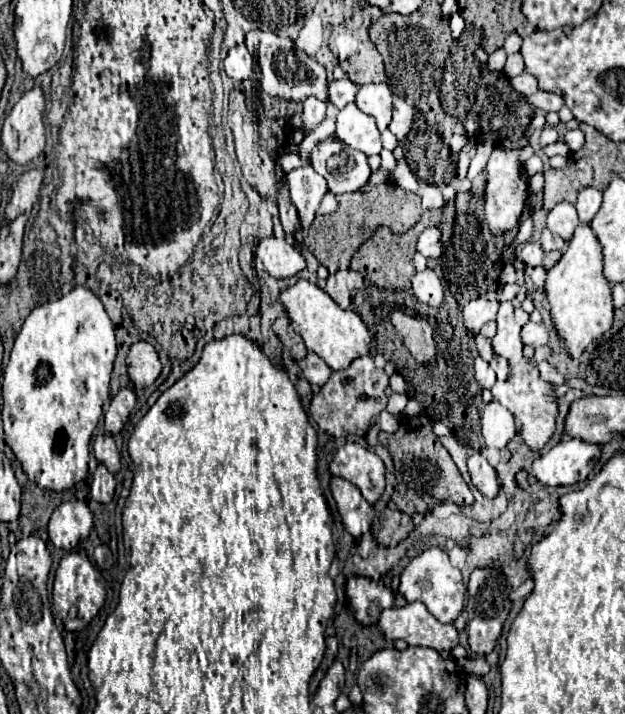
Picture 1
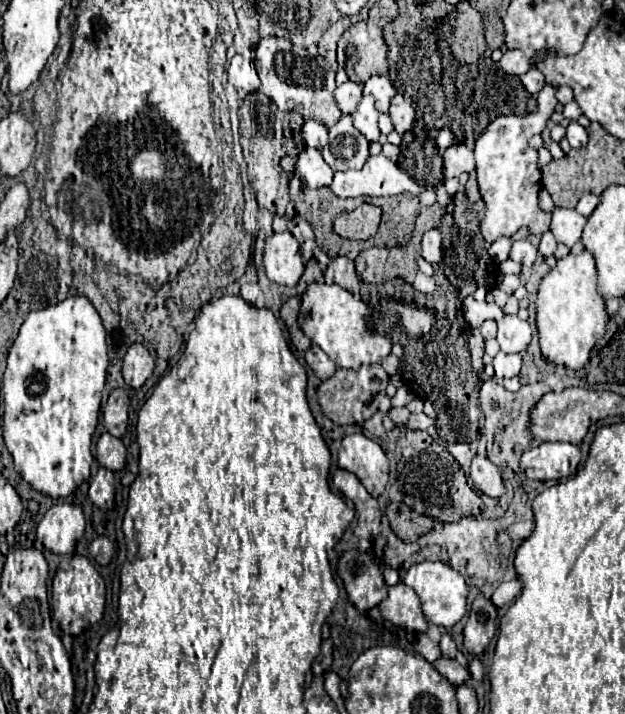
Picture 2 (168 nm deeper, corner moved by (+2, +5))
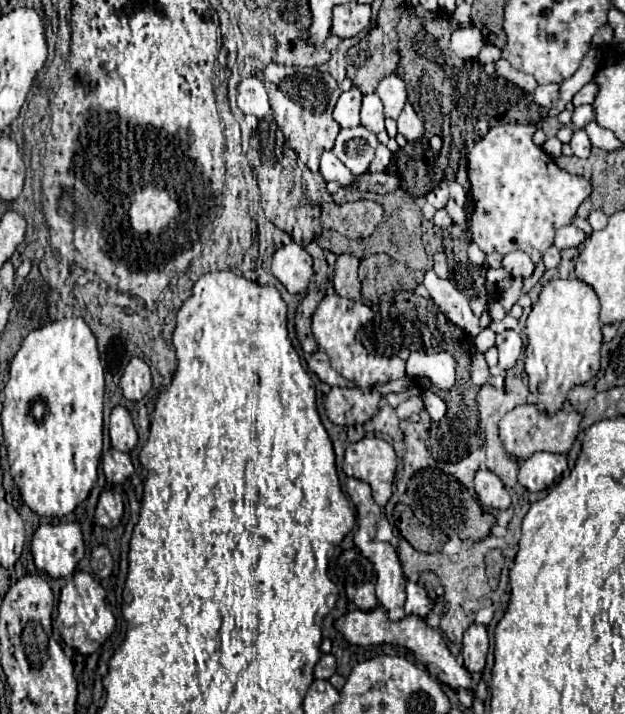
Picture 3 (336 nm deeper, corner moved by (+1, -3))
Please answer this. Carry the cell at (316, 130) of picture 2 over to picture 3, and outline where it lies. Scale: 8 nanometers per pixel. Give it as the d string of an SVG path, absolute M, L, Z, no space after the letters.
M321 156L321 168L319 168L319 172L321 172L321 176L329 182L329 180L335 180L335 182L339 182L341 186L345 186L345 184L349 184L351 180L353 180L353 176L351 176L351 172L339 162L339 158L337 156Z

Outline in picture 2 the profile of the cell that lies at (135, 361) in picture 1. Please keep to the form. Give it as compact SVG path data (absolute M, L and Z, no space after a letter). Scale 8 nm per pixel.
M132 344L128 348L128 354L124 356L124 364L122 364L122 374L124 374L124 382L130 388L140 388L154 370L154 360L150 356L150 352L146 350L146 346L142 344Z

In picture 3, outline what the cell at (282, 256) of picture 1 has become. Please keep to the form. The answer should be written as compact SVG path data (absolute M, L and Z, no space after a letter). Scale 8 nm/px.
M289 242L275 250L271 262L271 274L291 292L301 294L307 290L313 274L313 260L297 242Z

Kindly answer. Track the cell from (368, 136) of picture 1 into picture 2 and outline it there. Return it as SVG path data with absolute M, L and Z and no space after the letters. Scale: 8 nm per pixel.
M366 94L360 102L360 106L356 108L356 112L352 114L352 120L354 120L354 126L370 140L370 142L376 142L378 136L380 136L380 130L378 130L378 112L374 108L374 98L370 94Z

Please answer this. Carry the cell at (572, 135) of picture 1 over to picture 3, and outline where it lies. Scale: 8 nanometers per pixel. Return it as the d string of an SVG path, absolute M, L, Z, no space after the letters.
M575 130L575 132L573 132L573 138L571 138L571 142L569 142L569 146L571 146L571 150L573 150L575 156L587 158L587 156L589 156L589 150L591 150L591 142L589 142L585 130Z

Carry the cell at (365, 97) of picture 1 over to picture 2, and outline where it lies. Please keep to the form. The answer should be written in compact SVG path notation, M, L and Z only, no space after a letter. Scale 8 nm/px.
M372 76L364 84L364 92L370 92L376 98L376 110L378 112L388 112L390 100L396 94L396 90L394 90L394 86L392 86L388 76Z

